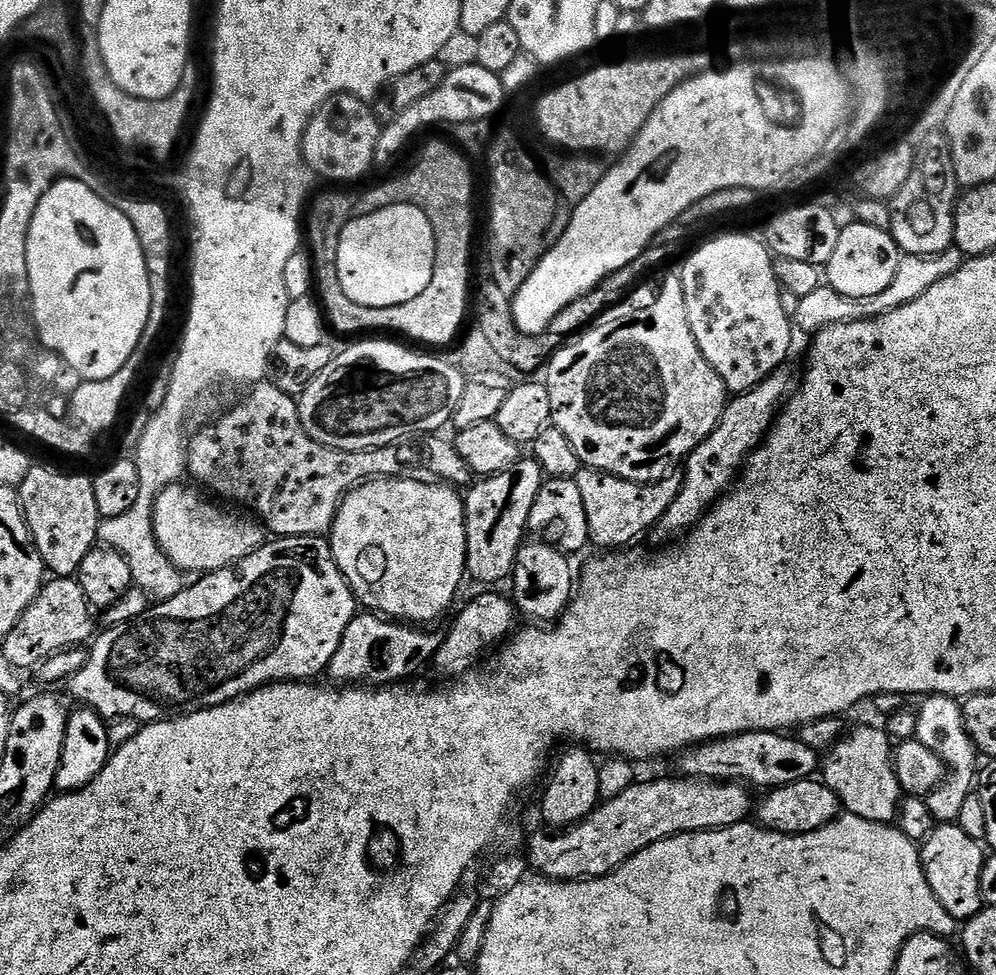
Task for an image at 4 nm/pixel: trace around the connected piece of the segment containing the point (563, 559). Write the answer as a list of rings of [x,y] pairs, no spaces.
[[[539,538],[525,539],[516,555],[516,564],[512,568],[510,585],[511,599],[519,615],[528,622],[555,622],[567,612],[574,595],[574,572],[567,555],[552,544]]]

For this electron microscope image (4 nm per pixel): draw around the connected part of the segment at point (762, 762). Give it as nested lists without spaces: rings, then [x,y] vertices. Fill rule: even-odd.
[[[743,732],[737,736],[724,736],[720,740],[708,740],[705,744],[684,749],[679,753],[678,760],[679,771],[683,775],[703,780],[730,780],[763,790],[811,780],[822,764],[821,753],[806,746],[806,742],[795,735],[784,732]]]

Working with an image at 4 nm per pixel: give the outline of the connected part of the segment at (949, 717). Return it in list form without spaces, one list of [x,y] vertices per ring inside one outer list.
[[[929,696],[921,704],[917,711],[916,738],[942,757],[947,768],[943,783],[925,801],[935,823],[955,823],[960,819],[963,803],[972,794],[980,766],[980,753],[965,728],[962,706],[953,697]]]

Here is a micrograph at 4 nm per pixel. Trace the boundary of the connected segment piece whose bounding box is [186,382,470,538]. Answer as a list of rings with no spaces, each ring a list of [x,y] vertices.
[[[261,382],[249,387],[245,392],[248,393],[225,416],[217,418],[216,424],[210,425],[209,428],[200,428],[197,432],[195,429],[191,433],[186,472],[189,477],[193,476],[197,480],[195,483],[201,489],[207,490],[213,497],[221,496],[216,498],[221,501],[229,500],[232,504],[241,504],[242,507],[249,508],[244,509],[249,513],[257,512],[252,514],[258,517],[259,523],[273,537],[327,537],[331,533],[336,509],[339,508],[341,500],[357,484],[373,478],[407,476],[429,482],[447,482],[452,486],[469,483],[470,473],[466,462],[462,462],[462,454],[458,454],[451,439],[443,440],[443,435],[418,432],[377,448],[362,450],[331,448],[319,444],[306,432],[299,418],[297,401],[290,394],[282,394],[278,386],[271,382]]]

